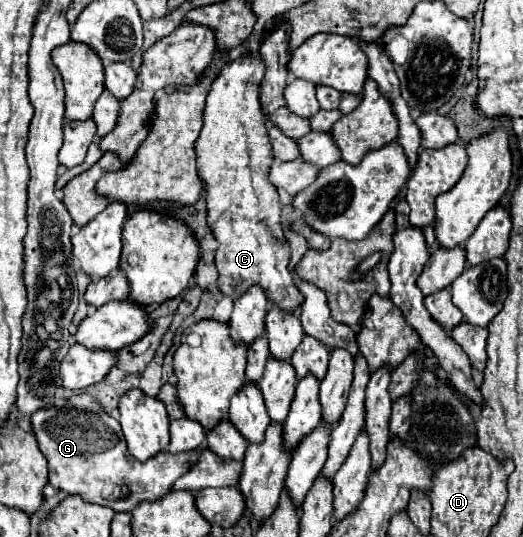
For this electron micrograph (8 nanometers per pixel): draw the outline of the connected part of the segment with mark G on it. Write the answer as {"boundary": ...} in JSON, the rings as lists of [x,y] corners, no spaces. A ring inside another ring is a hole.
{"boundary":[[[89,394],[71,396],[61,406],[39,410],[31,422],[39,448],[49,462],[49,484],[67,494],[79,494],[89,502],[111,506],[115,512],[131,512],[145,500],[163,498],[171,488],[199,492],[207,486],[237,486],[239,474],[243,472],[243,462],[223,460],[211,450],[203,454],[203,448],[179,454],[165,450],[147,462],[139,462],[129,454],[123,456],[123,438],[117,436],[121,424],[105,414]]]}

